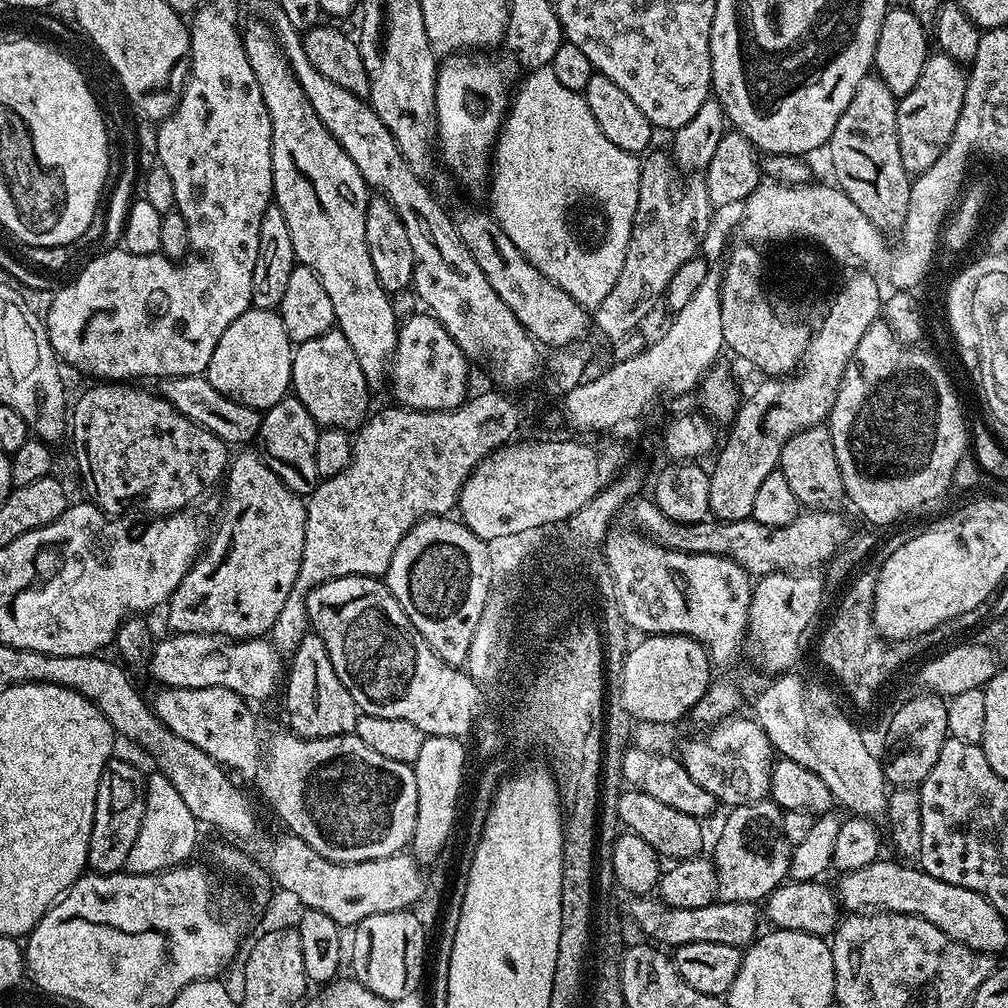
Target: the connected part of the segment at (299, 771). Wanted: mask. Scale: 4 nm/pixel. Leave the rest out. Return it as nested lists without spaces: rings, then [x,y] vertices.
[[[206,686],[205,688],[161,687],[159,691],[160,693],[153,699],[151,697],[150,700],[152,713],[171,732],[178,734],[178,738],[186,738],[186,742],[190,742],[194,746],[198,746],[198,750],[210,754],[210,758],[214,758],[218,763],[224,765],[225,769],[231,770],[237,777],[245,776],[248,780],[256,780],[257,790],[264,795],[264,800],[272,807],[273,814],[288,827],[285,829],[291,835],[302,838],[302,842],[306,842],[306,846],[318,850],[318,854],[322,854],[326,859],[332,860],[336,864],[362,863],[367,860],[386,859],[387,856],[403,853],[411,845],[415,819],[418,813],[418,791],[413,765],[394,762],[394,758],[386,758],[382,754],[377,754],[376,751],[370,750],[370,746],[366,746],[366,742],[362,742],[362,738],[358,738],[354,734],[331,736],[330,738],[310,738],[308,740],[305,736],[298,736],[291,730],[272,732],[271,722],[263,720],[260,716],[255,716],[252,713],[253,705],[234,690],[226,690],[226,686]]]

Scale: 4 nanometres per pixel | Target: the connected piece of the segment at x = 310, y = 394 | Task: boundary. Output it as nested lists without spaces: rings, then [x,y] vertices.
[[[333,326],[326,334],[318,334],[318,338],[310,338],[310,342],[295,345],[292,354],[292,383],[291,391],[300,399],[302,406],[310,410],[320,428],[340,428],[343,432],[351,433],[359,429],[370,415],[368,395],[370,389],[362,374],[362,366],[358,366],[358,358],[354,350],[350,350],[350,342],[346,342],[346,334]]]

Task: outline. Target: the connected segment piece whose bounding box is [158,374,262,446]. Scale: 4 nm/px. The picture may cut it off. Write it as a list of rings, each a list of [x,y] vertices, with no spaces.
[[[207,375],[165,376],[159,381],[159,384],[158,395],[166,402],[170,402],[170,406],[174,406],[174,410],[178,410],[178,414],[188,416],[195,424],[210,430],[210,434],[214,434],[229,446],[251,445],[257,434],[260,433],[261,409],[227,400],[222,393],[214,390],[214,386],[210,386]]]

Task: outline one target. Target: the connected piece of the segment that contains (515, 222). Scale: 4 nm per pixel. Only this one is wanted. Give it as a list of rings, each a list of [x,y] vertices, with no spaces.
[[[533,68],[527,73],[528,76],[520,84],[516,96],[511,97],[508,111],[504,117],[504,123],[500,125],[500,131],[496,138],[494,149],[494,159],[490,169],[490,193],[492,192],[491,215],[500,223],[500,229],[518,246],[518,250],[532,263],[534,267],[546,274],[550,282],[562,286],[574,302],[583,304],[585,308],[592,310],[606,298],[606,294],[614,287],[618,276],[622,271],[623,262],[626,261],[627,242],[630,241],[631,223],[634,222],[635,207],[638,206],[639,176],[641,161],[635,155],[626,150],[614,146],[606,134],[598,127],[598,122],[594,122],[594,114],[590,114],[590,106],[586,106],[583,95],[574,90],[566,90],[558,78],[554,78],[554,70],[547,68]]]

